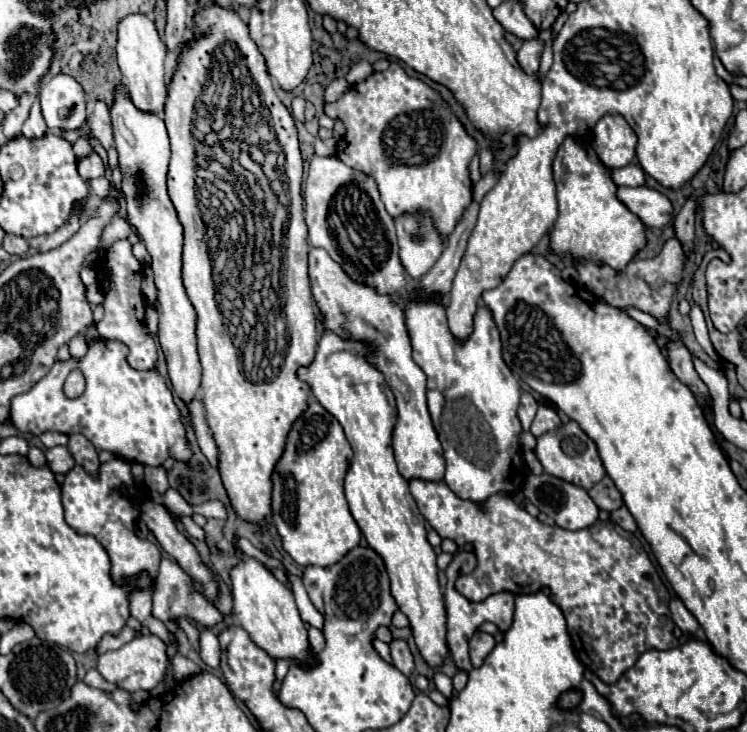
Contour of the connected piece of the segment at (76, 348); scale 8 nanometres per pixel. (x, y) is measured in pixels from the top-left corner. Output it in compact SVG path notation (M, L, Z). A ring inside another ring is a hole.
M80 332L70 340L70 354L72 356L84 356L84 352L88 350L88 342L86 342L86 334Z

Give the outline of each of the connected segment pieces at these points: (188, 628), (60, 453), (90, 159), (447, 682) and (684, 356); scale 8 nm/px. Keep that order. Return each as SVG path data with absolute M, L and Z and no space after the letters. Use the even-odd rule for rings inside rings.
M180 618L178 620L178 624L179 624L180 628L182 628L184 630L184 632L186 633L190 644L192 644L194 649L197 652L199 652L200 645L199 645L199 630L198 630L198 628L195 625L193 625L192 623L190 623L185 618Z
M56 446L56 448L46 450L46 466L54 474L66 474L76 466L76 462L72 460L72 456L70 456L66 446Z
M92 152L90 156L78 160L78 174L80 174L80 178L82 178L84 182L88 182L90 178L100 178L100 176L104 176L104 172L106 172L106 168L104 168L104 164L102 164L102 158L100 158L96 152Z
M436 672L432 680L434 680L436 688L438 688L438 690L440 690L444 696L448 696L448 698L452 696L452 680L450 680L446 674L442 674L442 672Z
M668 338L666 346L664 346L666 354L668 354L668 362L672 372L704 402L704 404L712 404L712 398L708 394L706 384L700 380L700 376L696 374L694 366L692 366L692 354L688 352L688 348L684 346L682 340L672 340Z

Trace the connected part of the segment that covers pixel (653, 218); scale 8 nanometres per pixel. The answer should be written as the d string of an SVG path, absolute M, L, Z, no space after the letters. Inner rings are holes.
M618 186L616 188L616 198L632 212L636 214L646 226L666 226L672 220L672 204L670 200L650 188L628 188L628 186Z

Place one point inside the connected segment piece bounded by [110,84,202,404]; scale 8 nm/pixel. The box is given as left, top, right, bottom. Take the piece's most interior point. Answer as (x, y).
(140, 137)

